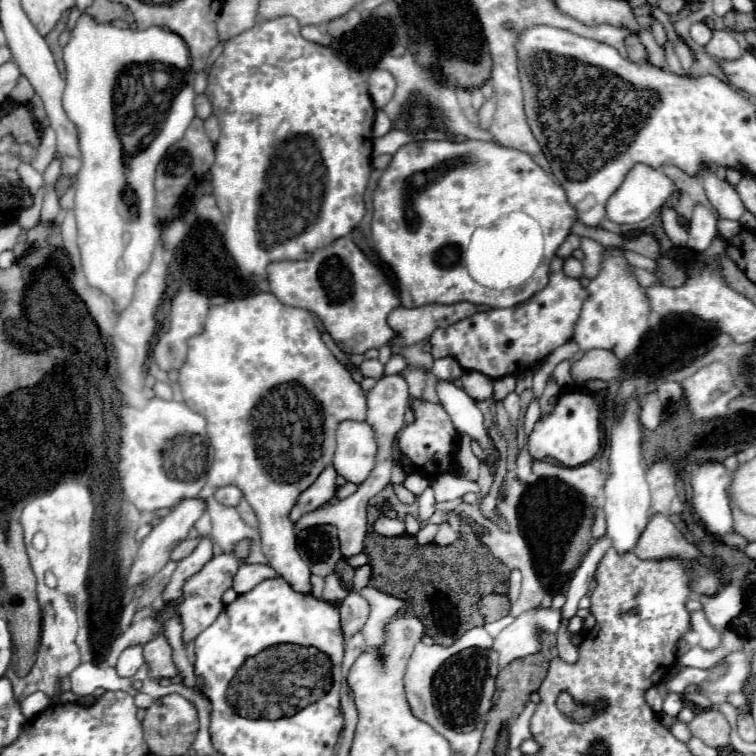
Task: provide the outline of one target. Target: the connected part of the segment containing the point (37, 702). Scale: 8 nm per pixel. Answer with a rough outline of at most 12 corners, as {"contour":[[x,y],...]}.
{"contour":[[45,693],[21,701],[21,713],[33,719],[51,705]]}

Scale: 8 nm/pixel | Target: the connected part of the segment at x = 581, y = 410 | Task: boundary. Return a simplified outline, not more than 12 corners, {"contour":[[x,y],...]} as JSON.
{"contour":[[563,391],[527,437],[533,459],[579,467],[603,447],[595,395]]}

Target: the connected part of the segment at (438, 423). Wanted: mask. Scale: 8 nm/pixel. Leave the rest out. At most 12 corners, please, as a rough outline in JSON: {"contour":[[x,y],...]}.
{"contour":[[409,399],[415,421],[397,435],[425,475],[457,471],[457,431],[445,409]]}

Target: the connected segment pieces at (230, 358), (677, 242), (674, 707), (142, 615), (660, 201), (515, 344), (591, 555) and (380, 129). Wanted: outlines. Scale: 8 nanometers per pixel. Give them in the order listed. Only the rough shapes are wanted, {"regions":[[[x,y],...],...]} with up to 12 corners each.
{"regions":[[[273,293],[209,309],[179,369],[199,497],[237,485],[311,595],[293,503],[367,399]],[[673,209],[663,211],[663,229],[675,247],[687,245],[687,231]],[[669,693],[663,703],[663,713],[677,717],[683,709],[681,695]],[[153,607],[139,609],[115,637],[107,663],[115,667],[123,649],[145,645],[159,623]],[[635,165],[607,219],[639,223],[675,193],[659,169]],[[549,285],[431,333],[431,353],[497,379],[573,337],[587,289]],[[595,541],[575,571],[561,621],[567,627],[577,615],[579,599],[587,595],[597,565],[611,541]],[[379,109],[373,125],[373,137],[383,137],[393,125]]]}

